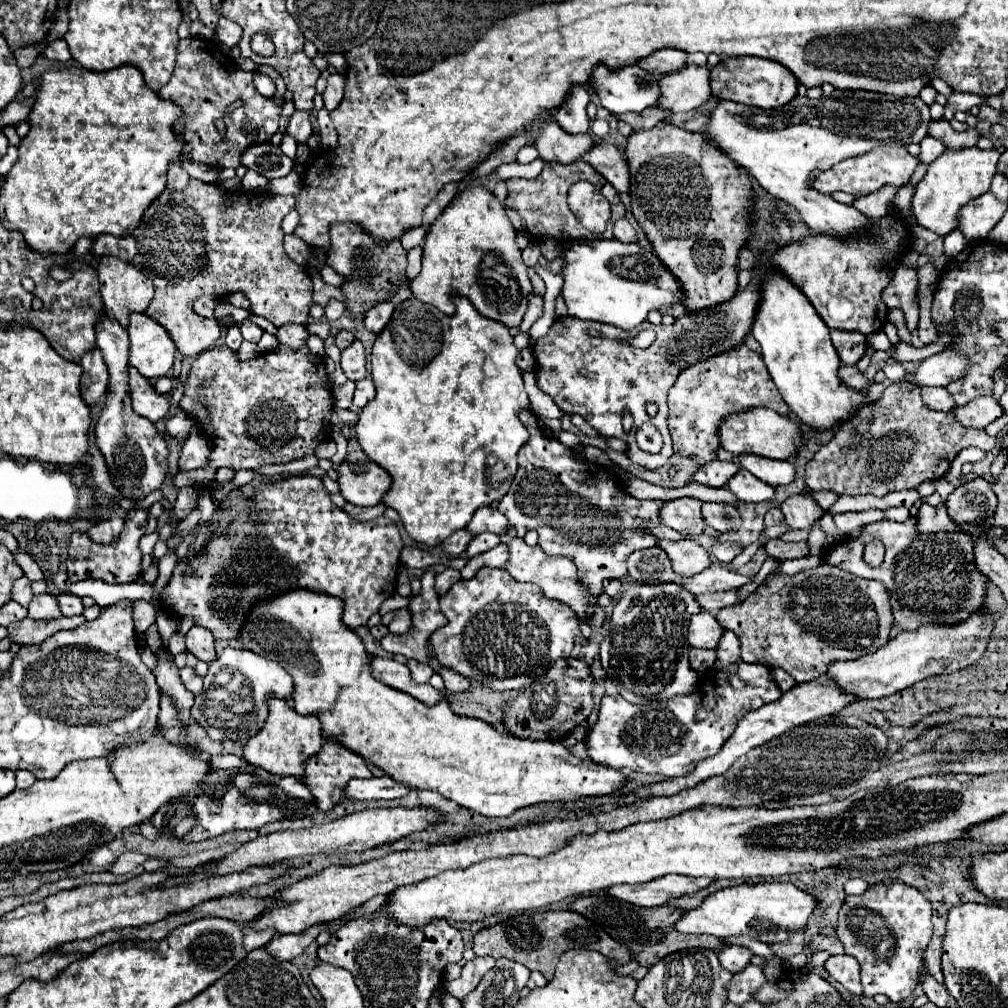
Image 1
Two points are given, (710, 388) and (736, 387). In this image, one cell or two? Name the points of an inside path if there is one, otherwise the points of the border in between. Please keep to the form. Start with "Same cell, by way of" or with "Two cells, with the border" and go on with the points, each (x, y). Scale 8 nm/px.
Same cell, by way of (715, 377)

